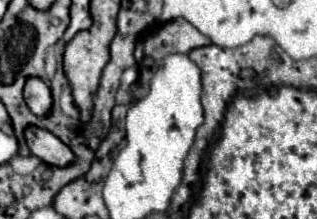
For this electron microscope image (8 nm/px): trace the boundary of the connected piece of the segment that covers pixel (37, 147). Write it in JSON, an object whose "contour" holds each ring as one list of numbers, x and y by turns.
{"contour":[[28,126,24,130,24,138,30,152,50,166,66,166,74,160,74,154,70,152,70,148,44,128]]}

